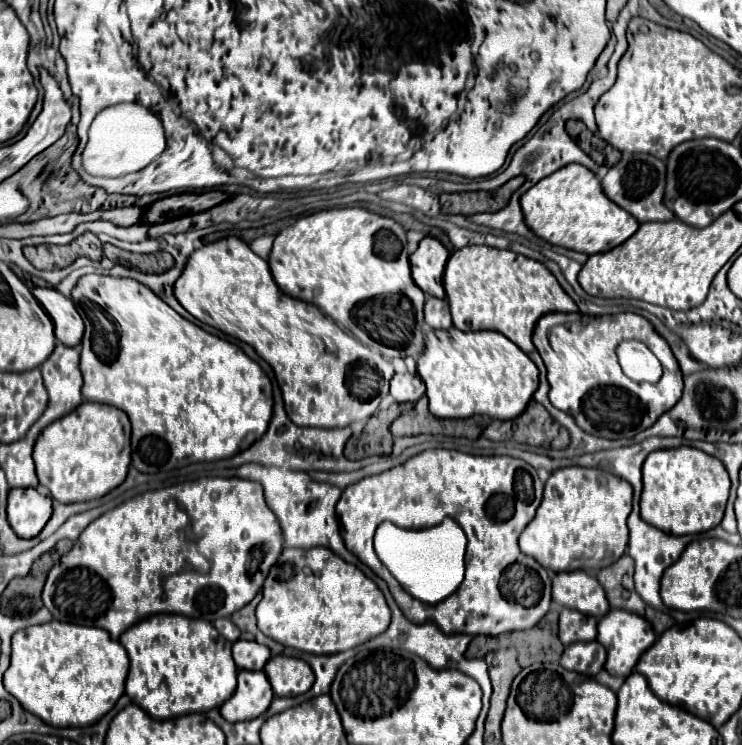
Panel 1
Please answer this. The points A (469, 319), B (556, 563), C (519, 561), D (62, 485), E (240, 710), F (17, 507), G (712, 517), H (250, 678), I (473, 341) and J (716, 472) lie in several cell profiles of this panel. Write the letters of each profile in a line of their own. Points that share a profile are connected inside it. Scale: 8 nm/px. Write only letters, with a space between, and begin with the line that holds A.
A
B
C
D
E H
F
G J
I

